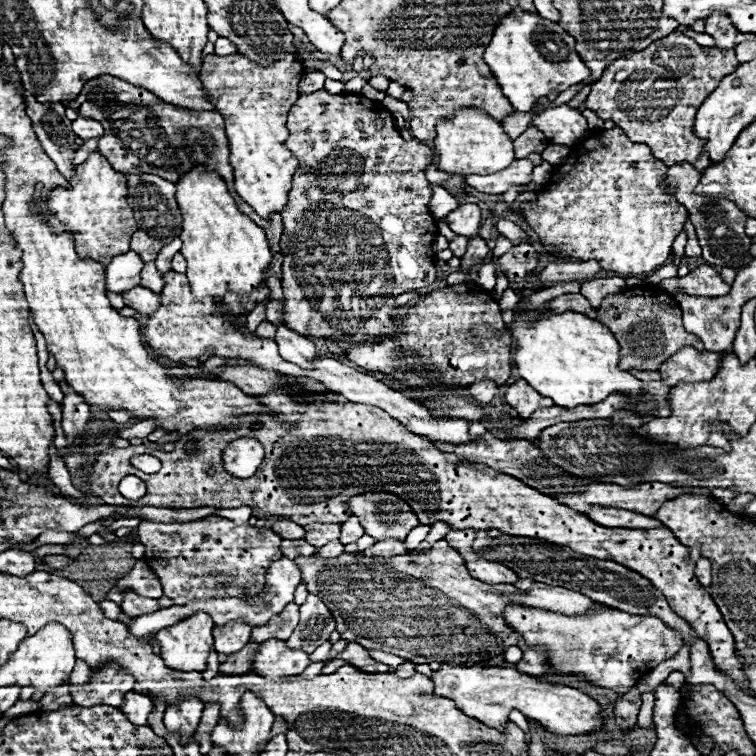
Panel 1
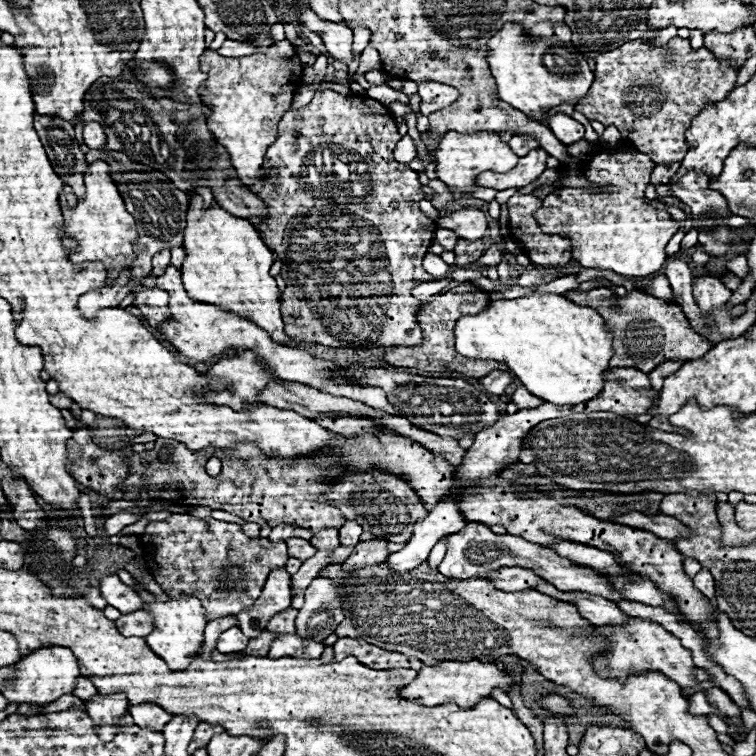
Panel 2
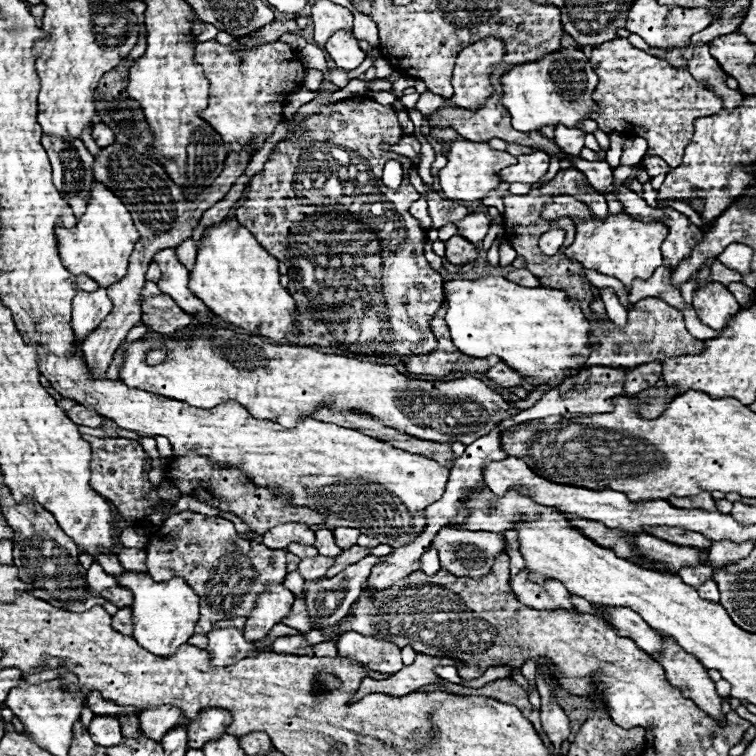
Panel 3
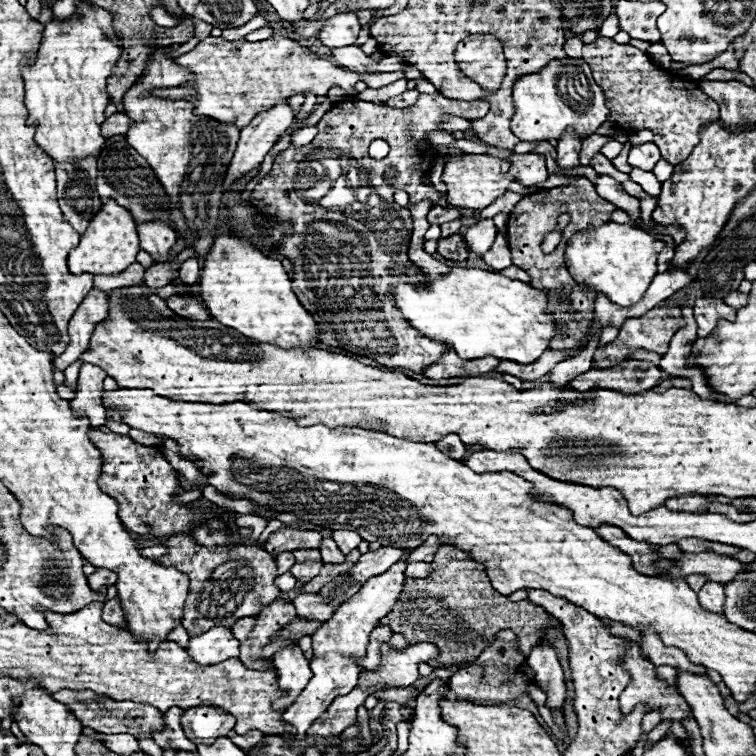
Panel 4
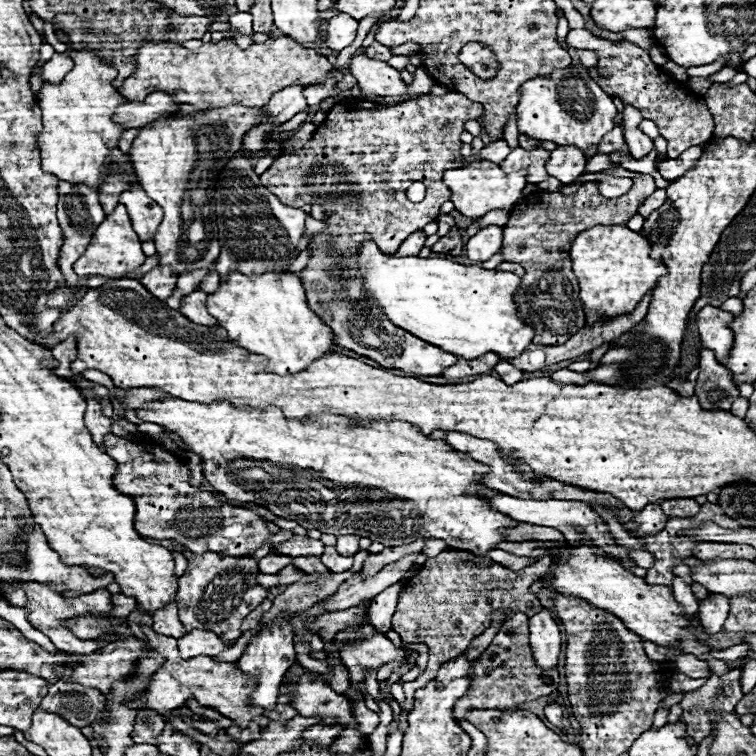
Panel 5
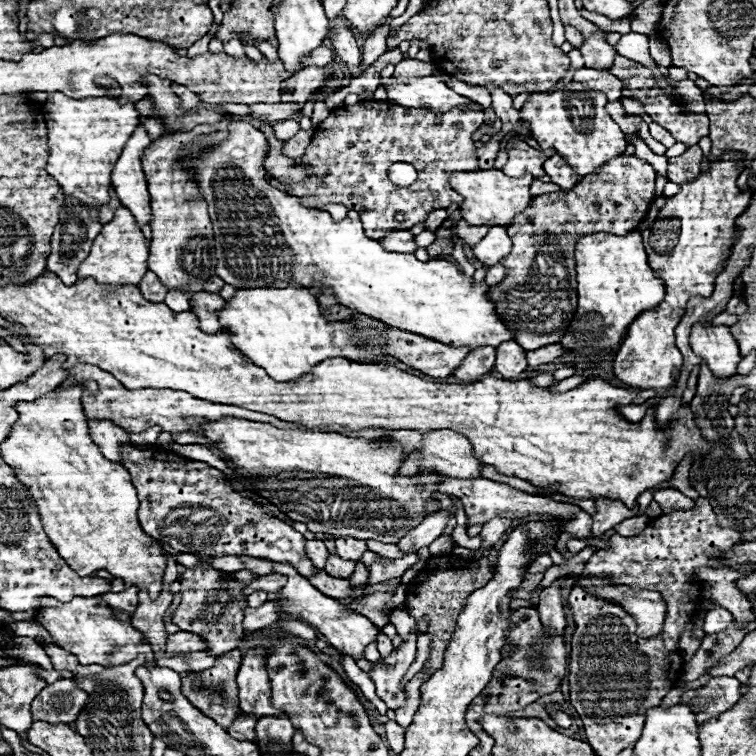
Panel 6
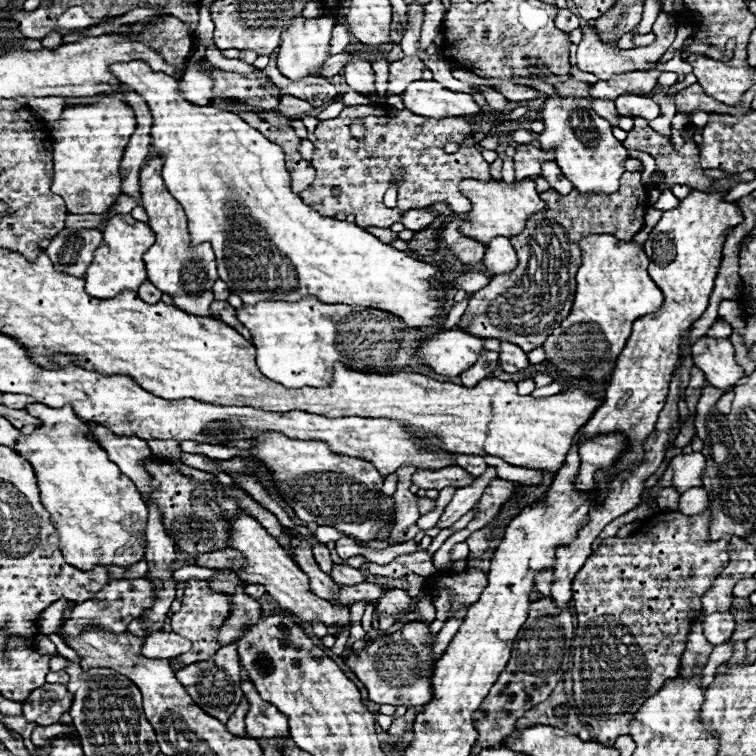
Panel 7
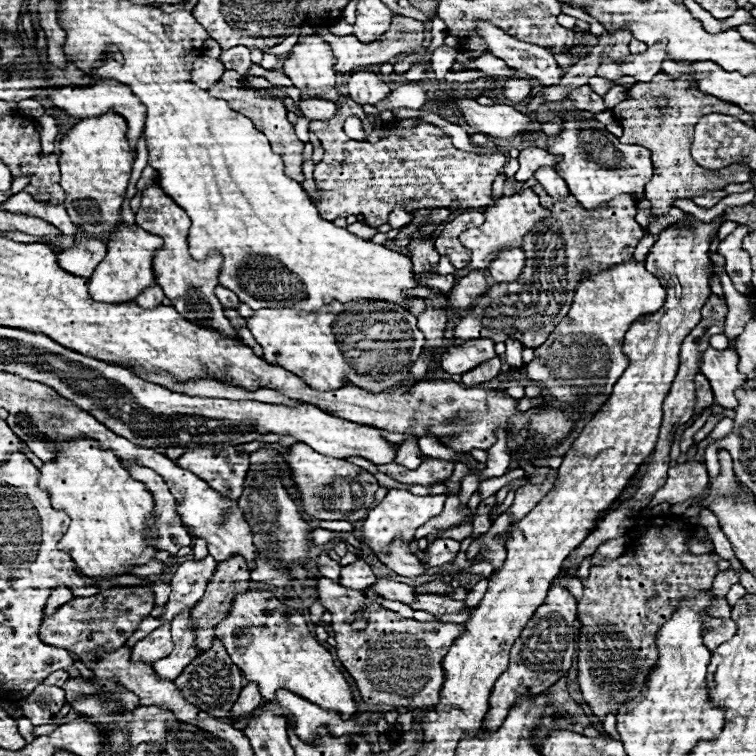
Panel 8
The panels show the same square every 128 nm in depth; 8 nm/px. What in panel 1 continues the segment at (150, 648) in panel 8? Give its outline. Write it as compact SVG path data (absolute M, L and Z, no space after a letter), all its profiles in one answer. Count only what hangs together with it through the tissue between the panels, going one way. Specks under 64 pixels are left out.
M226 622L214 632L214 648L222 654L234 654L242 650L250 642L252 626L244 626L244 622Z

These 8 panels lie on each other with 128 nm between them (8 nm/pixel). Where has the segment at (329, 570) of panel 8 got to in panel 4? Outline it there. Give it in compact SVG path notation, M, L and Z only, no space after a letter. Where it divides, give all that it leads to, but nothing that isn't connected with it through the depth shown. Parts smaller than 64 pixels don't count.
M280 528L270 534L264 548L270 554L292 552L298 548L318 548L322 534L316 530L296 530L296 528Z

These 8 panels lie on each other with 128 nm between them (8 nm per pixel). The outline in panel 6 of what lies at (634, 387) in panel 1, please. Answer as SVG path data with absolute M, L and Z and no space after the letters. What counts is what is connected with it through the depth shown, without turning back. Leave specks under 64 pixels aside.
M230 120L228 132L228 138L220 146L210 148L198 160L194 160L198 188L208 202L216 234L216 276L220 276L226 284L232 284L234 288L286 288L294 282L302 284L302 288L310 288L312 282L320 282L324 288L332 288L336 292L340 304L368 314L392 328L420 334L448 346L468 346L470 350L476 350L478 346L496 348L502 342L514 340L512 330L508 330L504 322L500 322L494 302L488 302L490 284L474 284L474 278L466 276L458 264L452 264L448 260L434 258L428 262L420 262L414 254L386 252L378 240L370 240L364 234L360 220L346 218L336 222L324 210L304 208L298 198L276 190L264 178L264 156L268 150L264 134L242 120Z

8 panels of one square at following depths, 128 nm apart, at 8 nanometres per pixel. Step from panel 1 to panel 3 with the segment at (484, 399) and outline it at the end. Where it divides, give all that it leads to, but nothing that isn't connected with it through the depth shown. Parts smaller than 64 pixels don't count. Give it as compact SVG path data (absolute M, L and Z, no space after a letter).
M498 362L496 366L492 366L492 368L486 372L486 376L488 376L498 388L512 388L512 386L518 386L520 382L524 382L524 378L522 378L516 370L508 368L504 362Z

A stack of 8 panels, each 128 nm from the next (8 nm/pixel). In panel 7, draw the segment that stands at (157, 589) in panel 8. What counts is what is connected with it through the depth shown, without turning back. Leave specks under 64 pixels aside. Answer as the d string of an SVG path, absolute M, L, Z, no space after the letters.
M182 566L180 570L174 572L174 580L176 582L186 582L188 578L196 578L196 580L212 580L216 578L218 570L212 568L202 568L202 566Z

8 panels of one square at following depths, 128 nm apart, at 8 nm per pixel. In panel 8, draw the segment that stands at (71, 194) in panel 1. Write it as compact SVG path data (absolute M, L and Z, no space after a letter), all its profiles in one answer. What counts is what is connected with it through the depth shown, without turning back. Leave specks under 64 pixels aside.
M120 224L108 240L108 254L104 256L104 260L96 266L94 274L90 276L90 284L88 284L88 292L96 302L108 302L108 304L116 304L116 302L128 302L134 300L144 288L148 288L150 284L154 284L154 274L152 274L152 256L154 252L162 246L160 236L148 234L146 230L142 230L140 226L126 226Z

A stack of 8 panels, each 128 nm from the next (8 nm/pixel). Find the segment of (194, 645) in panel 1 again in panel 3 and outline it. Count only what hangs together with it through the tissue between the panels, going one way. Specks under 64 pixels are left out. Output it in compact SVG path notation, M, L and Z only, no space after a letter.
M128 572L124 580L128 580L128 584L124 586L134 592L132 616L134 616L136 642L156 656L170 658L194 634L196 622L200 618L198 616L200 596L182 578L172 578L168 582L154 582L150 576Z

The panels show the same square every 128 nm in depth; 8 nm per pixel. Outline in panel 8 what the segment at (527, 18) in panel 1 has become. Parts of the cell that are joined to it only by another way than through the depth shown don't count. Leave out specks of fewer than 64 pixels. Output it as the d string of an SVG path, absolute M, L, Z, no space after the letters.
M562 110L562 130L556 136L548 138L548 152L562 156L556 166L556 172L566 180L570 194L578 198L584 208L598 208L604 202L620 194L632 194L642 198L644 186L652 176L650 152L642 146L632 148L620 144L614 134L600 124L592 112L586 110Z

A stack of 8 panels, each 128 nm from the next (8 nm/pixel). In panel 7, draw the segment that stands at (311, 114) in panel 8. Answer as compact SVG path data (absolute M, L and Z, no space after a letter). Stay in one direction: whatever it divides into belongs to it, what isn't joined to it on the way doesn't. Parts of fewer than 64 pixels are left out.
M282 96L280 98L280 104L276 106L276 112L278 116L282 118L298 118L302 114L308 114L312 112L312 104L308 104L306 100L300 100L300 98L294 98L294 96Z

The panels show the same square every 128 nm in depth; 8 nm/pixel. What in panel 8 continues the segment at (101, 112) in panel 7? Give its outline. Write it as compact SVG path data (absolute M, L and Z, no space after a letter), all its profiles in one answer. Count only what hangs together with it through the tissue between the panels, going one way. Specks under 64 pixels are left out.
M114 110L96 118L86 118L66 130L60 140L60 186L66 192L66 210L78 228L96 238L110 234L120 220L120 206L132 172L132 152L128 146L127 122Z

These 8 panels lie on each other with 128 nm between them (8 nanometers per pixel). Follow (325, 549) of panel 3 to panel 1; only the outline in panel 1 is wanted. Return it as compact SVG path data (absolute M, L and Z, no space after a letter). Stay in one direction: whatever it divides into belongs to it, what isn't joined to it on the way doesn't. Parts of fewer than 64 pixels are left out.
M314 522L314 524L304 526L304 530L306 530L304 540L310 542L314 548L320 548L320 546L324 546L330 540L338 540L338 536L340 536L340 524Z

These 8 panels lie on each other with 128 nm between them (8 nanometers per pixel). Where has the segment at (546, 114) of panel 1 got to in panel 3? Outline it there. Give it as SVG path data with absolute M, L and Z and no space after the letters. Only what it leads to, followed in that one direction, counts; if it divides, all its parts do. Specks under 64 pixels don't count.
M568 126L554 128L554 140L566 154L578 156L580 150L584 148L584 136L586 132L582 132L580 128L568 128Z

